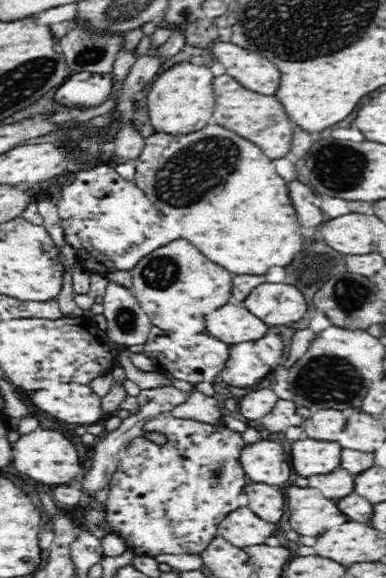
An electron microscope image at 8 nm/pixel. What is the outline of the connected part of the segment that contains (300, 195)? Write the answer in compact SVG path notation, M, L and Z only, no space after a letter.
M291 181L289 183L289 195L295 205L299 223L303 227L313 227L323 223L323 211L321 211L321 199L317 201L317 195L303 183Z

